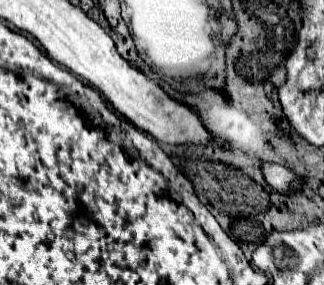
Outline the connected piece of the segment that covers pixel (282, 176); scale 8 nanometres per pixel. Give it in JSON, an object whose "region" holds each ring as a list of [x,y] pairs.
{"region":[[[260,162],[260,172],[276,192],[290,192],[290,184],[294,184],[294,176],[298,176],[294,170],[274,162]]]}

